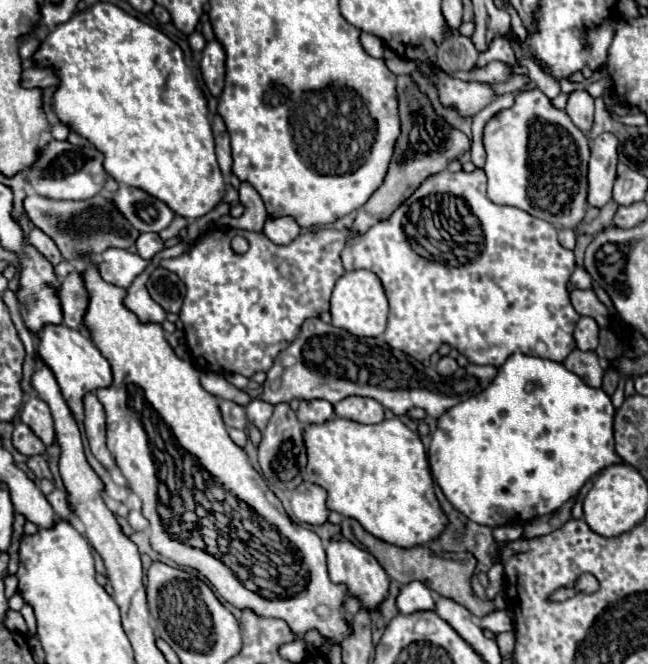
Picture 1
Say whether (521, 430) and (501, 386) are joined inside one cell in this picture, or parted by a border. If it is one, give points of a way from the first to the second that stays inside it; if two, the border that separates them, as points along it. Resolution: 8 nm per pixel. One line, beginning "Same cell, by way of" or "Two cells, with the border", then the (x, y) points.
Same cell, by way of (514, 408)

